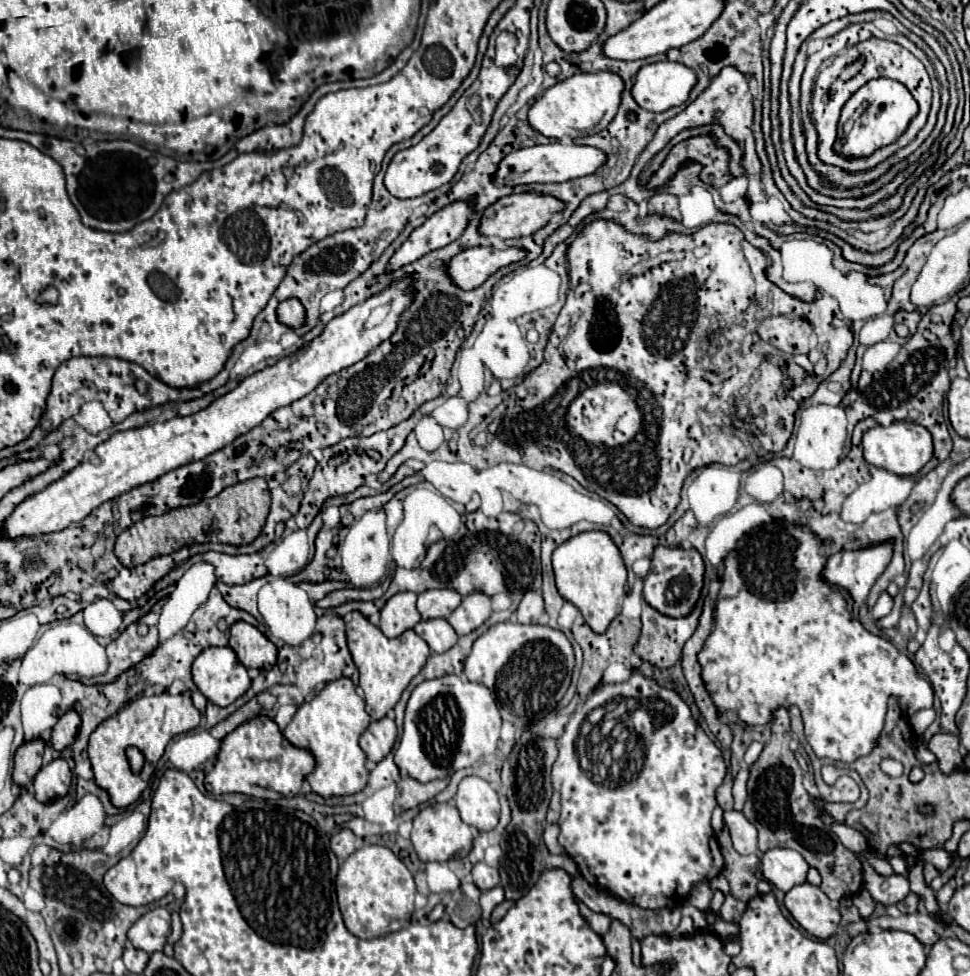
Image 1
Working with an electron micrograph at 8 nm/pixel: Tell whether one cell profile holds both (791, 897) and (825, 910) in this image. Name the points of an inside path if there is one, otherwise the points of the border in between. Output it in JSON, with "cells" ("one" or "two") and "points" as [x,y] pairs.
{"cells":"one","points":[[810,900]]}

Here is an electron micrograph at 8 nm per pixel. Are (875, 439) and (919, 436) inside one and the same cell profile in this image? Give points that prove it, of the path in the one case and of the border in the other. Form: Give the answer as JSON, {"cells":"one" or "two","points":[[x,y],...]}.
{"cells":"one","points":[[897,440]]}

